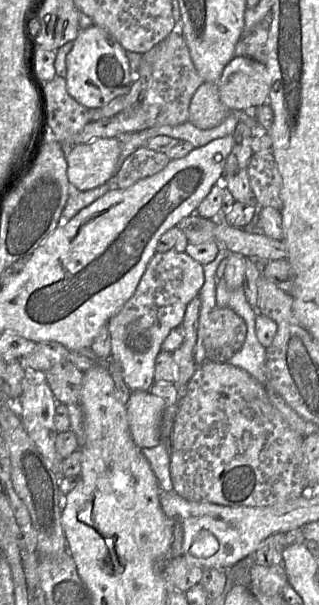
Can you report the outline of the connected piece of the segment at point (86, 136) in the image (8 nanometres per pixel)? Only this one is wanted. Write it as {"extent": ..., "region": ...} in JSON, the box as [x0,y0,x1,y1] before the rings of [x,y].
{"extent":[72,26,204,146],"region":[[[174,26],[164,39],[142,54],[142,60],[152,62],[152,72],[140,104],[110,118],[90,121],[79,133],[72,136],[72,146],[97,138],[118,137],[146,128],[175,126],[188,120],[191,99],[204,80],[194,67],[181,27]]]}

